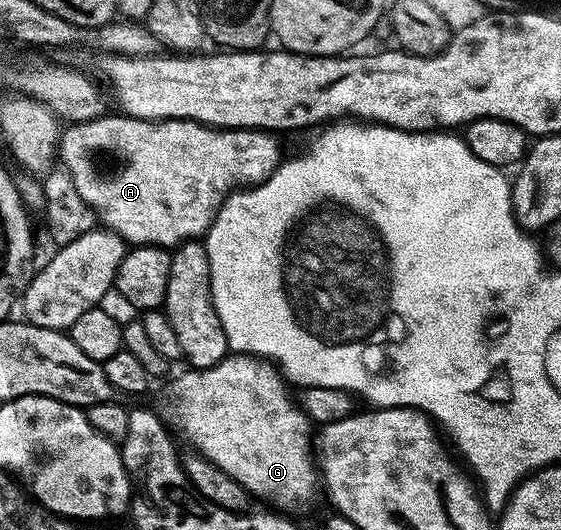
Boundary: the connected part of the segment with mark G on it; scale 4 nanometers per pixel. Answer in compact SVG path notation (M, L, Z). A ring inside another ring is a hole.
M229 354L224 360L217 362L217 366L191 368L186 371L175 380L175 412L179 415L180 422L183 423L184 434L191 439L190 447L194 451L200 452L205 458L209 458L209 462L221 466L221 470L225 470L225 474L229 474L237 482L241 482L244 493L251 495L252 492L255 496L264 496L265 499L272 500L275 503L272 505L275 506L291 504L294 500L303 500L314 490L315 484L317 488L317 464L313 459L313 425L307 415L301 411L298 403L293 402L292 397L291 400L287 397L288 385L281 379L281 373L276 365L253 356Z

